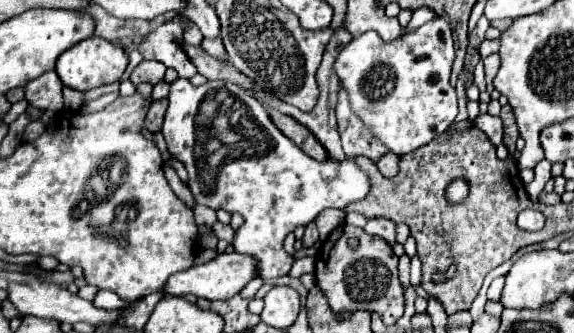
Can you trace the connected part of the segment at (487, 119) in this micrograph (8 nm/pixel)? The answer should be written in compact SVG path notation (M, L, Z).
M480 114L476 118L476 128L480 128L482 132L486 132L486 136L490 138L490 142L494 146L498 146L504 140L504 124L500 116L490 116L490 114Z

